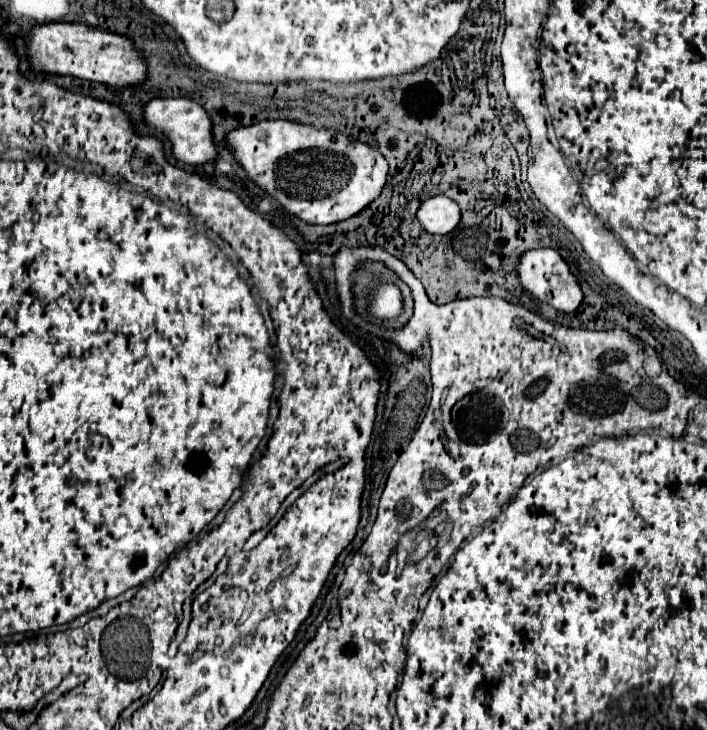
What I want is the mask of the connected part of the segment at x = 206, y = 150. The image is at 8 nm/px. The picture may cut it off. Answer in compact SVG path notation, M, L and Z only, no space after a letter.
M155 97L143 105L143 121L151 127L157 129L159 137L171 139L171 153L175 159L189 163L189 165L201 165L207 161L213 161L217 157L213 137L211 137L211 119L205 113L205 109L185 97L179 99L163 99Z

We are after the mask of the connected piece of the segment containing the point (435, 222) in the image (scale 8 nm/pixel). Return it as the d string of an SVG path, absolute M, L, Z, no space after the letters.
M435 195L435 197L429 197L419 207L417 219L427 233L445 235L445 233L453 231L455 225L459 223L461 211L453 199L449 199L445 195Z

